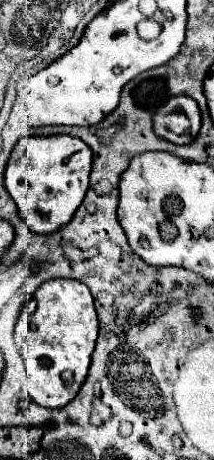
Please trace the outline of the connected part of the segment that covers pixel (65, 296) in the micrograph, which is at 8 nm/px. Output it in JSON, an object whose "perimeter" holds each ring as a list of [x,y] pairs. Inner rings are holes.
{"perimeter":[[[56,278],[44,282],[36,294],[36,310],[32,314],[22,312],[16,324],[16,344],[22,352],[28,372],[28,392],[44,408],[66,406],[80,390],[90,368],[90,356],[98,336],[98,316],[94,310],[94,298],[86,284],[68,278]],[[62,372],[72,372],[72,382],[62,380]]]}

